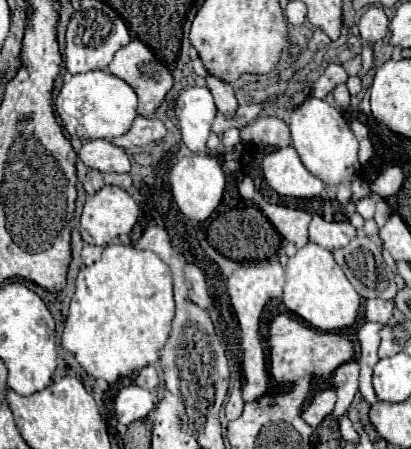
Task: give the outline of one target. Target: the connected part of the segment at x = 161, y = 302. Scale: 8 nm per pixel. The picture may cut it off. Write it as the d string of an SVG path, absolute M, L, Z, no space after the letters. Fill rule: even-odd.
M109 244L99 262L79 270L61 344L77 358L89 376L103 378L111 384L159 360L159 350L165 346L171 332L173 312L173 278L169 266L151 250L139 250L133 244Z

